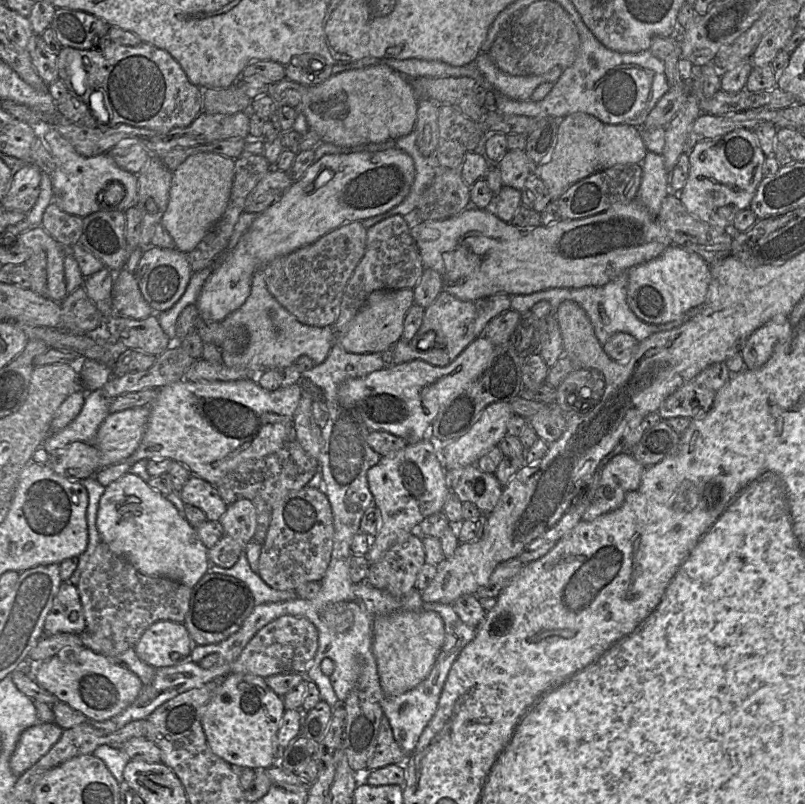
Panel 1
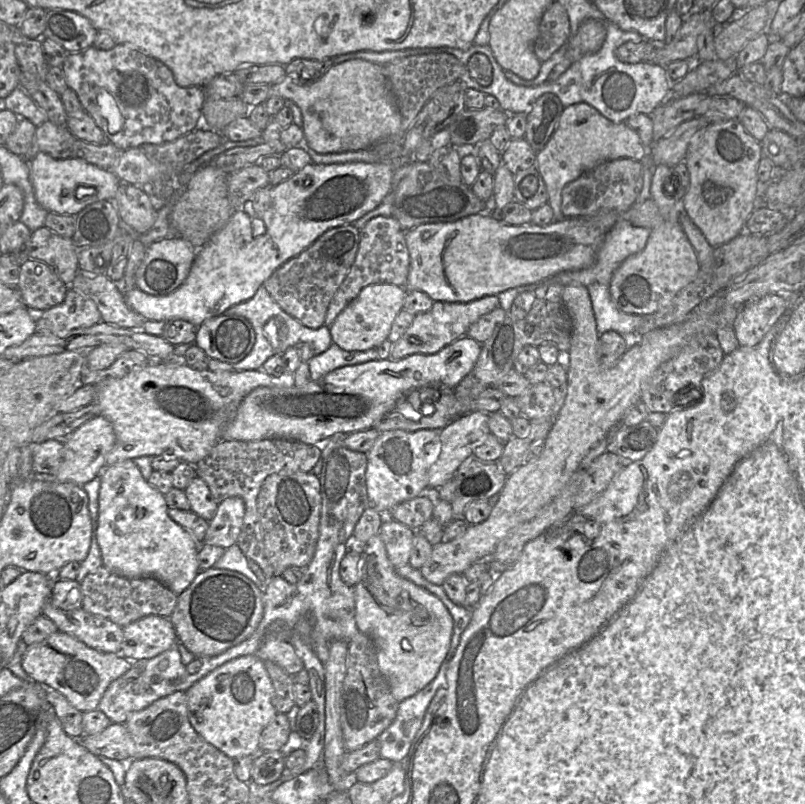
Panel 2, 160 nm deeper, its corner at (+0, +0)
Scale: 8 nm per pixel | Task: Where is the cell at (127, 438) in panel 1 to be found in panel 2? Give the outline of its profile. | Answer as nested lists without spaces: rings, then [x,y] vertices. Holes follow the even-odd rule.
[[[103,416],[94,417],[63,439],[64,459],[56,476],[33,473],[32,478],[42,481],[56,481],[58,483],[74,483],[83,486],[101,475],[106,467],[106,457],[114,447],[115,442],[116,436],[112,424]]]

